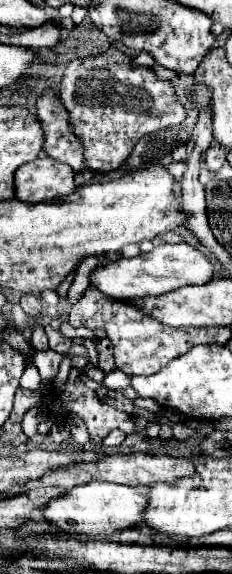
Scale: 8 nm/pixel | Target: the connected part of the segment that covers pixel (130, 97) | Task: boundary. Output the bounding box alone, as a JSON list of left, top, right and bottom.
[60,49,186,173]

